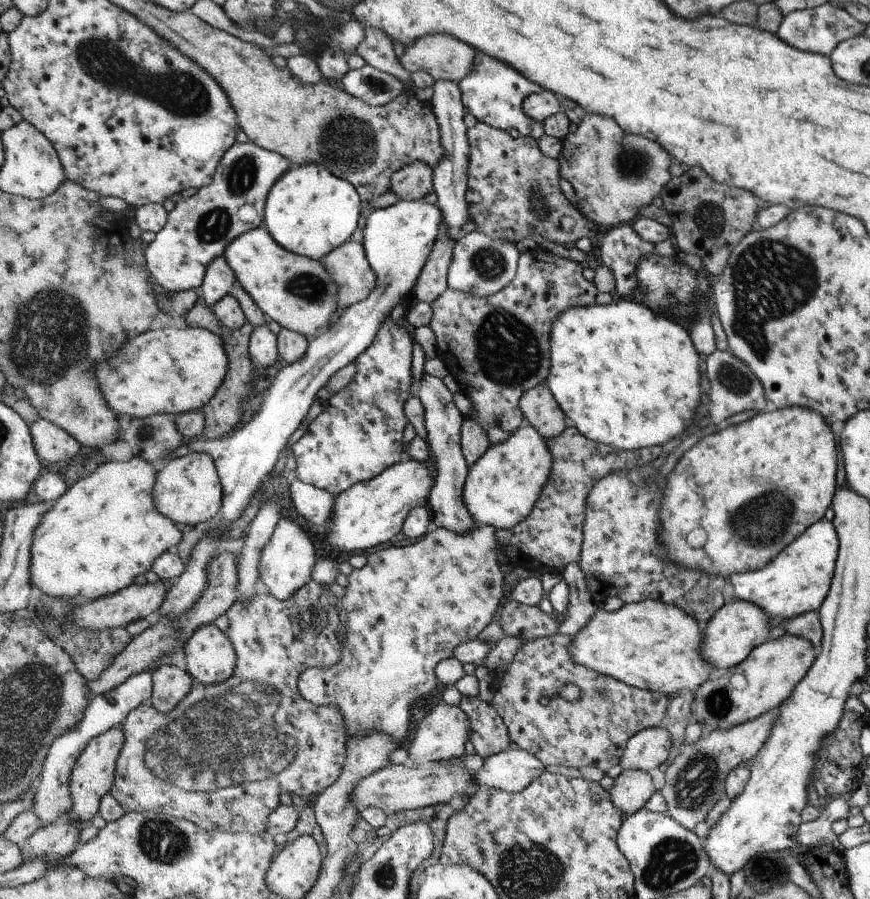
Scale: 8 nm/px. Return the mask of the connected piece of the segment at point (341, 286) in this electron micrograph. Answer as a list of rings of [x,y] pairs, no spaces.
[[[352,239],[337,246],[332,253],[322,257],[320,262],[333,276],[337,287],[340,309],[332,318],[332,325],[344,311],[369,297],[376,286],[377,274],[370,266],[364,243]]]

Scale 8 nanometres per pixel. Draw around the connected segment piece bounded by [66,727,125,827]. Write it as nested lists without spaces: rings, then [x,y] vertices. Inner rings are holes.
[[[114,727],[104,734],[94,737],[86,745],[82,754],[77,758],[71,778],[70,790],[73,796],[73,806],[66,817],[70,822],[83,827],[84,820],[90,820],[100,812],[100,798],[104,797],[108,790],[113,788],[116,781],[117,760],[121,756],[121,750],[125,746],[125,731],[121,727]]]

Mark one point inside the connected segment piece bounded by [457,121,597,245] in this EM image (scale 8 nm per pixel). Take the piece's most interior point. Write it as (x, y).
(502, 170)

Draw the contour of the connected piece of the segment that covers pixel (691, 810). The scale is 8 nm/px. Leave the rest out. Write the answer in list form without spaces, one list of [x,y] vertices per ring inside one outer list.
[[[776,708],[762,713],[754,720],[746,721],[744,724],[734,725],[730,729],[714,729],[704,733],[700,739],[691,745],[682,746],[679,754],[675,757],[672,764],[665,771],[664,787],[658,792],[665,798],[667,813],[673,816],[681,825],[688,830],[694,830],[700,822],[705,822],[708,813],[722,800],[728,797],[725,789],[725,780],[729,774],[734,772],[740,765],[748,765],[752,758],[756,756],[761,746],[765,744],[772,732],[776,720],[780,716],[780,711]]]

